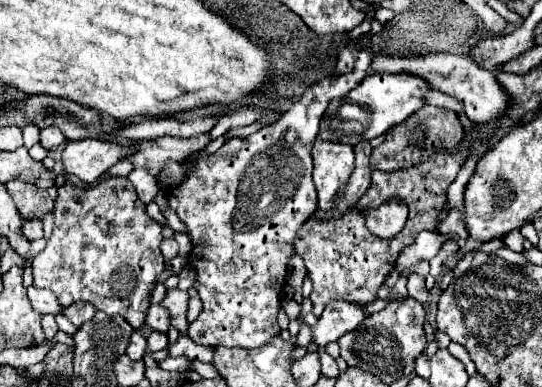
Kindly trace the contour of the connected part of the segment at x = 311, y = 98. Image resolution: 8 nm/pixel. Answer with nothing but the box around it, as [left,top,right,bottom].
[169,46,371,346]

